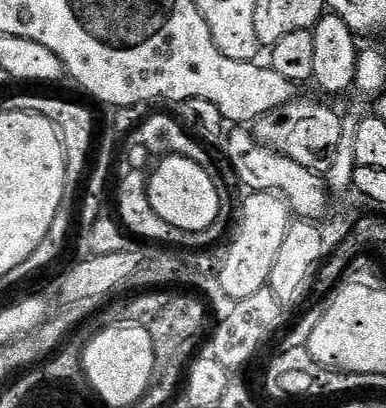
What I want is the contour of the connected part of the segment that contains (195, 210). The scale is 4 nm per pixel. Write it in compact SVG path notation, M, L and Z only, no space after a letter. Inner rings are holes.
M163 155L162 160L154 168L154 173L149 173L148 183L146 185L146 194L150 199L150 206L156 214L168 222L172 226L176 226L185 232L199 232L200 230L208 230L208 226L212 226L212 222L216 222L216 218L220 216L220 198L218 197L218 184L215 177L211 173L204 170L204 166L196 166L196 162L192 162L183 156Z

